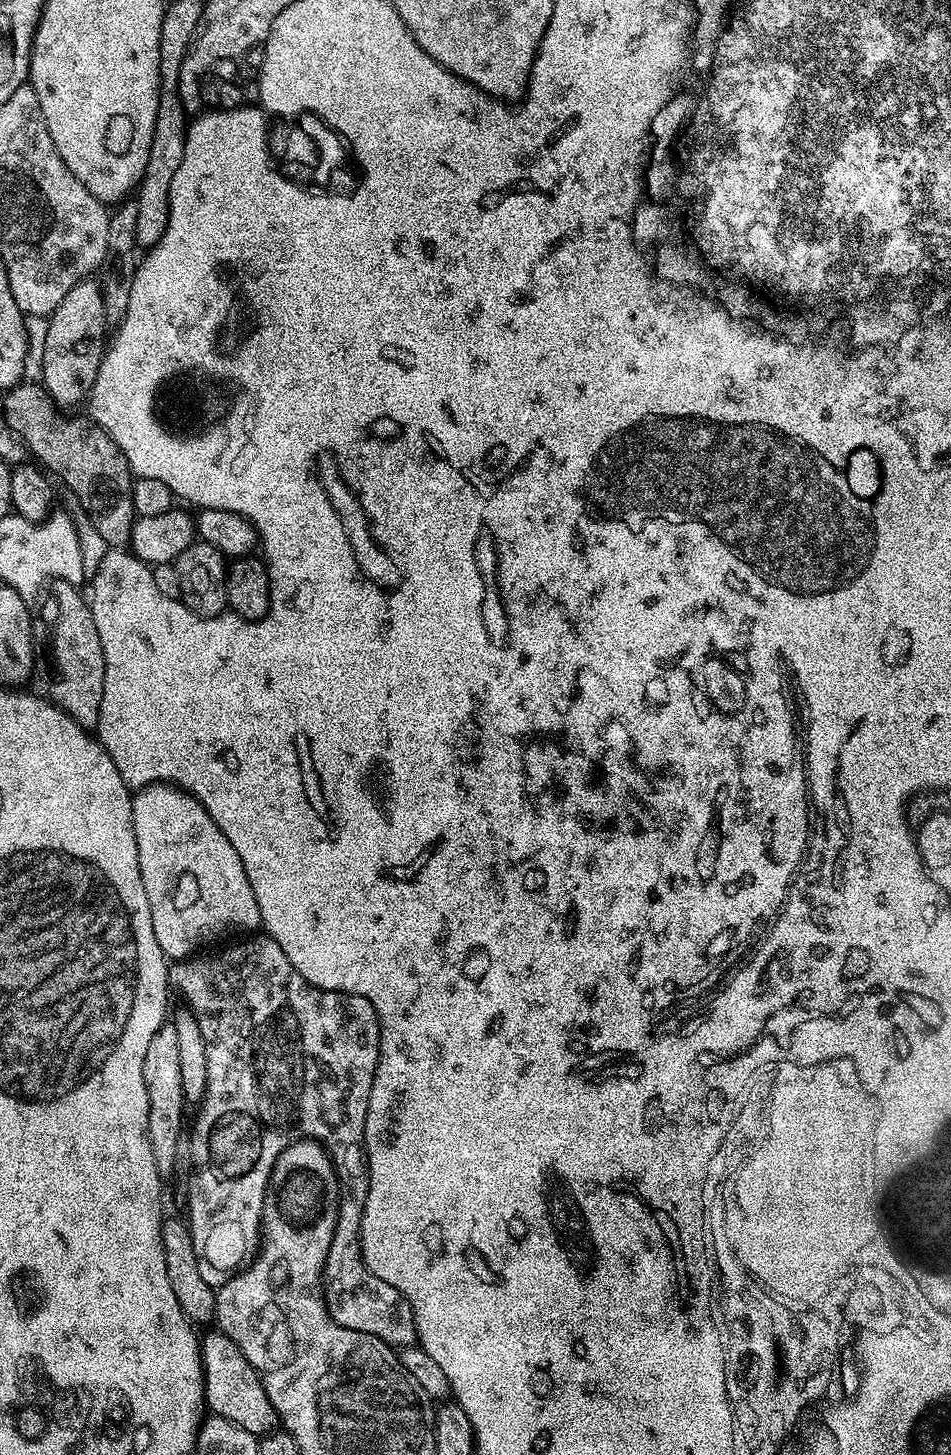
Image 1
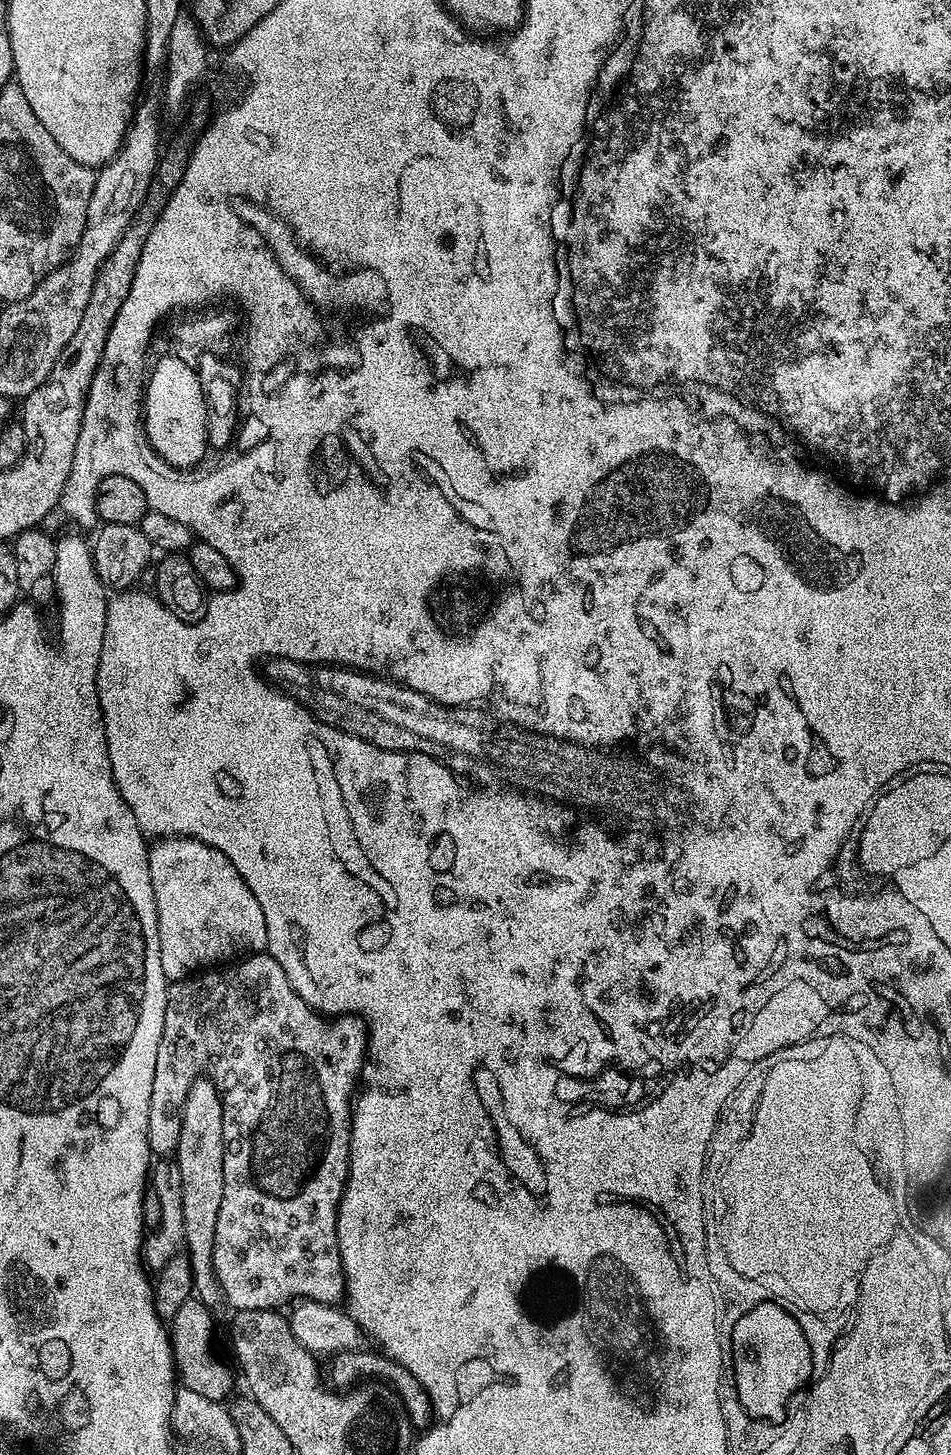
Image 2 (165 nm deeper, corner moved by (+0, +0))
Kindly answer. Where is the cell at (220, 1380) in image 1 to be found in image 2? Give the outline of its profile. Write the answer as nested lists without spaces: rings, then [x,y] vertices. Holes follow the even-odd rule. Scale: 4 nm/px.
[[[197,1298],[184,1302],[170,1321],[172,1356],[176,1359],[176,1374],[183,1388],[202,1394],[202,1398],[224,1402],[233,1395],[232,1372],[216,1357],[216,1348],[212,1345],[212,1316],[213,1309]]]

